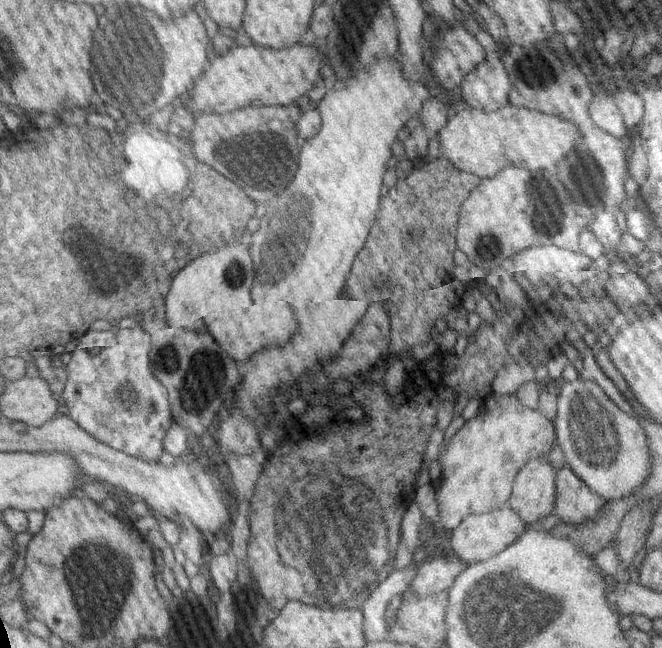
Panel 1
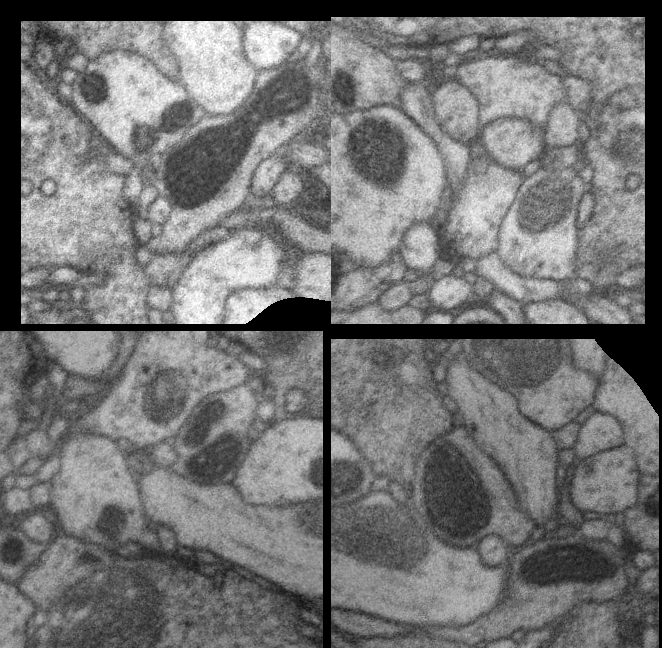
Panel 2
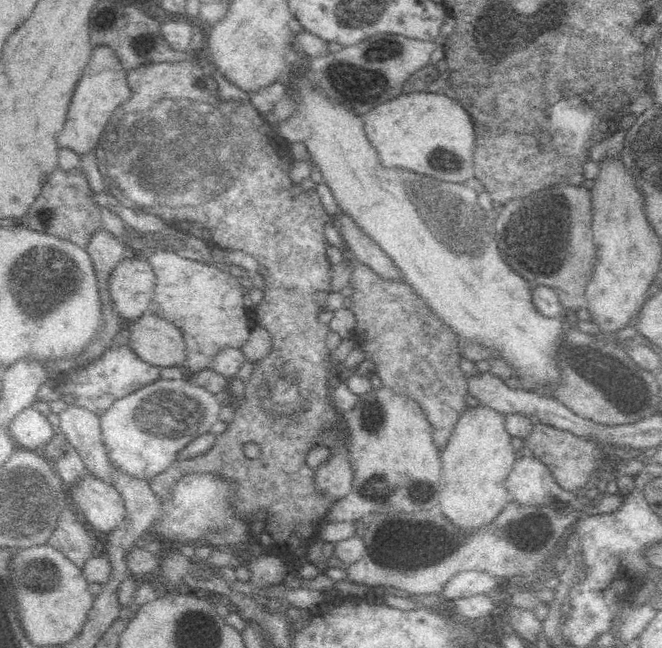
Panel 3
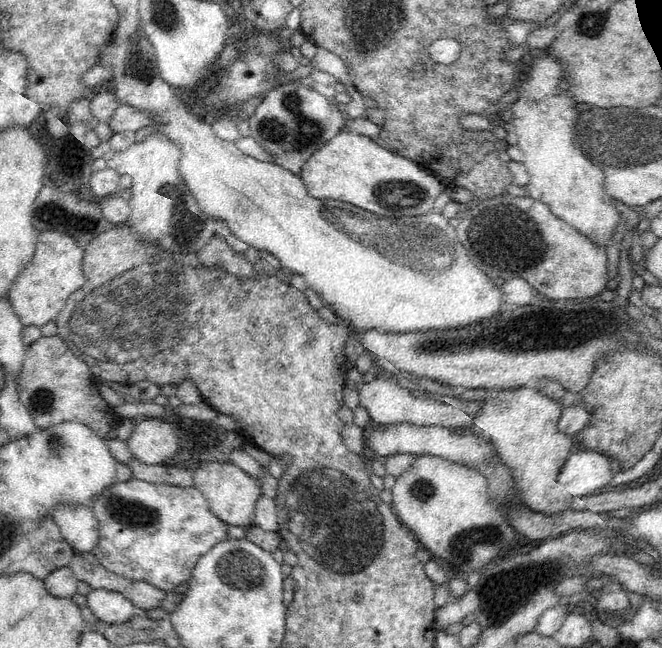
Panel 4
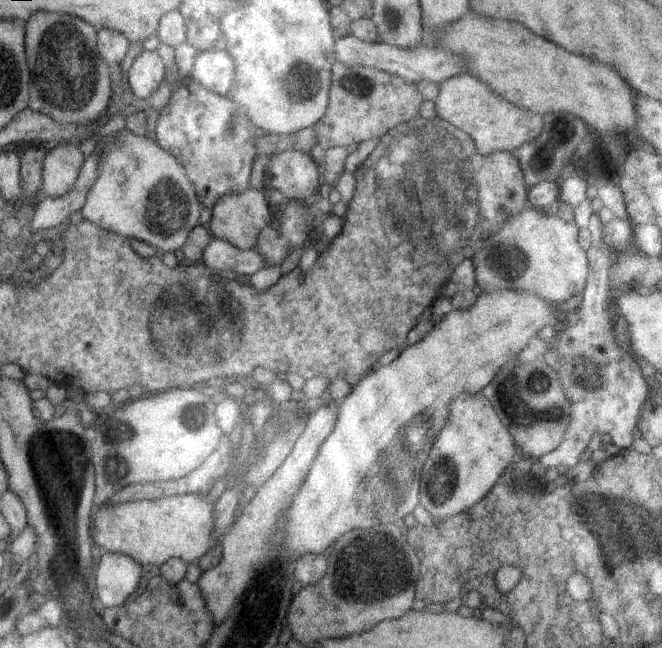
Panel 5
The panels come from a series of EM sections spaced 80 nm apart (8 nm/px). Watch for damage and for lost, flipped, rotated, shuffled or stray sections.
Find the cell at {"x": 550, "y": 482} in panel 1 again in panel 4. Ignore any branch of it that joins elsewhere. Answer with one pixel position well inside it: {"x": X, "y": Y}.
{"x": 228, "y": 489}

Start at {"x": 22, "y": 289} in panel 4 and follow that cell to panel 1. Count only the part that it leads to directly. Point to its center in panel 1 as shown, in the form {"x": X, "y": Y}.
{"x": 303, "y": 629}

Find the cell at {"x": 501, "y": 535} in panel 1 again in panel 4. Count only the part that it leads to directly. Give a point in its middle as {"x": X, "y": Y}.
{"x": 155, "y": 441}

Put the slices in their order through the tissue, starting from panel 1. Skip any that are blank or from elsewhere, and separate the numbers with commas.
1, 3, 2, 5, 4

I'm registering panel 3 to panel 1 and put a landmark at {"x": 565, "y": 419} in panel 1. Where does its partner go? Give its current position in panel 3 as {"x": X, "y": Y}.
{"x": 197, "y": 392}

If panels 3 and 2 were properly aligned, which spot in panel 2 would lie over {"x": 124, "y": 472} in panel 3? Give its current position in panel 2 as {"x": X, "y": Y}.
{"x": 541, "y": 276}

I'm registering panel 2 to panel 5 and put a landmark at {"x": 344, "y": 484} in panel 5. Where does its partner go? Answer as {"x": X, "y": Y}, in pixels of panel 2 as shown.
{"x": 409, "y": 576}

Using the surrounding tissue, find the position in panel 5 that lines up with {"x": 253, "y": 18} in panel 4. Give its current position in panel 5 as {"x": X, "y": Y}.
{"x": 652, "y": 403}

